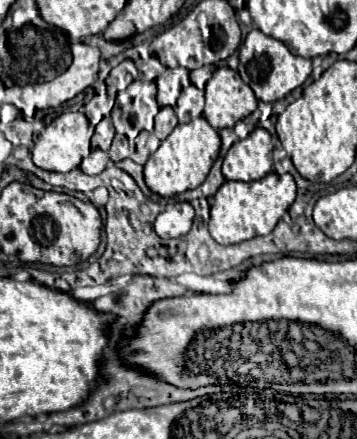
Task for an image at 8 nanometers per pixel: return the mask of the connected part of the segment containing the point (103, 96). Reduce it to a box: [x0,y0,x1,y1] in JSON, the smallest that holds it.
[77,88,115,131]

